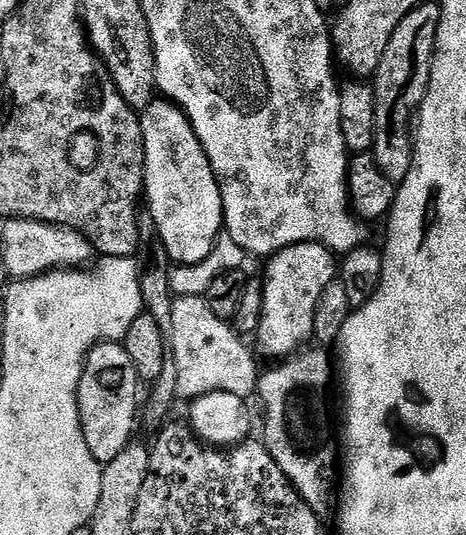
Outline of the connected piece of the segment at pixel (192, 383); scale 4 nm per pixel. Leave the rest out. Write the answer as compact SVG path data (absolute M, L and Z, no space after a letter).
M205 296L176 297L167 328L171 333L171 362L175 370L179 370L178 397L196 398L212 392L231 392L249 398L256 393L259 379L256 358L249 353L234 325L217 317Z

